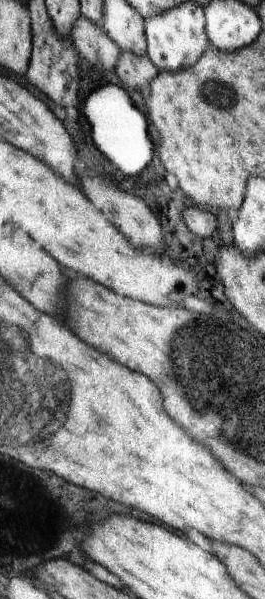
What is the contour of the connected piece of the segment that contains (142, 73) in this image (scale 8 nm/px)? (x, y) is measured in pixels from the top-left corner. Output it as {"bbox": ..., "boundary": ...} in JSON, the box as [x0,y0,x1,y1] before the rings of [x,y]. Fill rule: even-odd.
{"bbox":[114,51,158,90],"boundary":[[[120,51],[114,72],[123,84],[140,90],[141,86],[150,84],[151,80],[158,75],[158,68],[147,54],[136,55],[132,52]]]}

